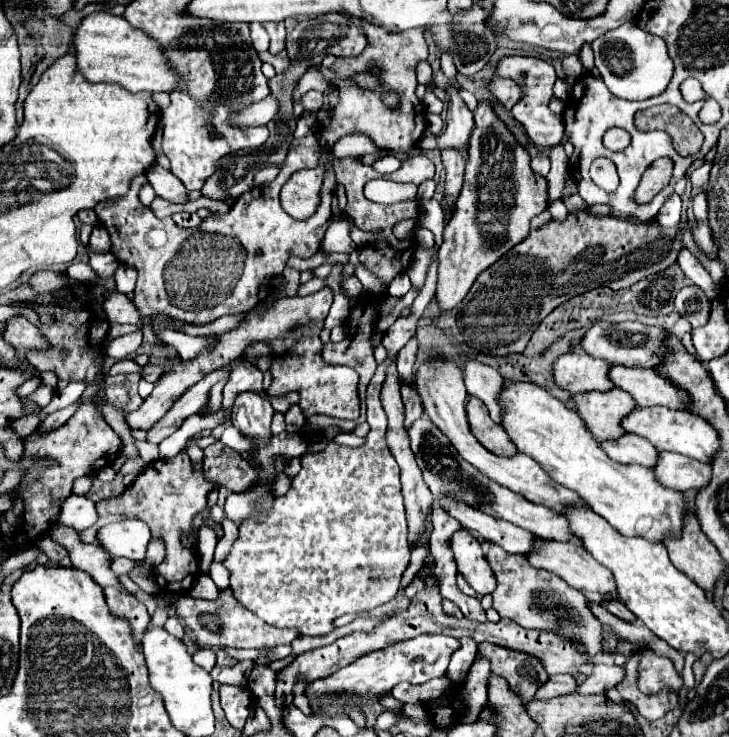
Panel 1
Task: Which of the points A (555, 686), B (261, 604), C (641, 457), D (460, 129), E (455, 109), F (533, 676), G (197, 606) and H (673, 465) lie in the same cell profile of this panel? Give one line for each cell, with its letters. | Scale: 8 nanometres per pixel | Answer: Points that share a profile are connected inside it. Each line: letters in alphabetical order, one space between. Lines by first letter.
A
B
C
D E
F
G
H

